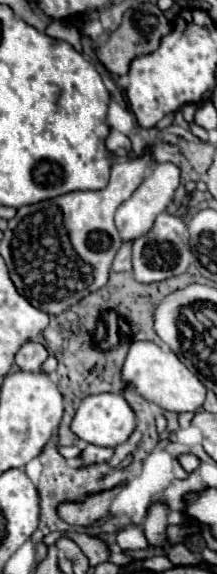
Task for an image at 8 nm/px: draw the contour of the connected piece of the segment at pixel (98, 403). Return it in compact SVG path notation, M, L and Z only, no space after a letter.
M99 393L99 395L85 397L71 421L71 431L79 439L83 439L91 445L99 445L99 447L121 445L123 441L127 441L127 437L133 433L133 429L135 429L135 413L127 405L123 395L119 395L119 393Z

